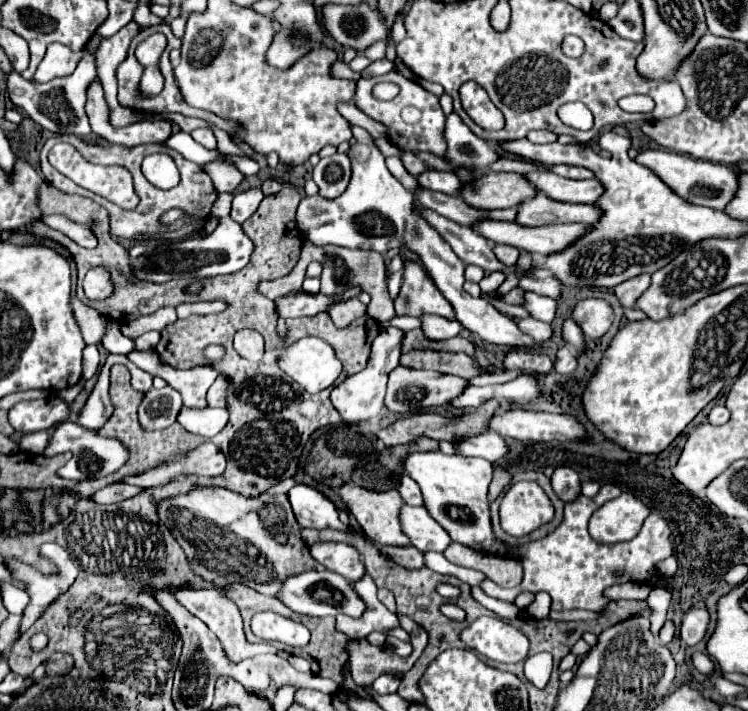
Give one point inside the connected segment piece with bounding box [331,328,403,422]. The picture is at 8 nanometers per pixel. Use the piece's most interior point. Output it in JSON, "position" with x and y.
{"position":[360,397]}

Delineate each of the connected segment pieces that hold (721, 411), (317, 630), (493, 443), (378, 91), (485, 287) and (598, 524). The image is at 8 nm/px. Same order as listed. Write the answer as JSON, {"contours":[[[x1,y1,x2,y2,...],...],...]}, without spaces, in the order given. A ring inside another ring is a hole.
{"contours":[[[717,404,709,414,711,424,725,424,727,420,729,420,729,410,725,406,721,406,721,404]],[[303,618,303,624,311,630,307,654,319,660,319,674,341,684,349,638,335,630,335,618]],[[481,432,481,436,469,436,465,440,455,440,459,454,463,456,481,456,489,462,495,462,505,456,505,440,493,432]],[[383,82,375,85,374,96,377,99,387,101,395,98,398,95,399,91,400,89,397,85,393,83]],[[492,272,486,275,480,282,479,286,482,293,495,291,505,280,505,275,502,272]],[[621,494,593,512,589,520,589,534,599,542,625,542,641,530,647,516,649,508,643,502,639,502,633,494]]]}

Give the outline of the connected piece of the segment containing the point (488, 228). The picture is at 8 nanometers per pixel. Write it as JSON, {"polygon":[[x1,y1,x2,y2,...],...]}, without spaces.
{"polygon":[[481,220,475,224,477,232,495,244,509,244,523,252,549,256,553,252,565,250,571,242,575,242,583,232,587,232,587,224,555,224,541,228,525,228,517,222,499,222,499,220]]}

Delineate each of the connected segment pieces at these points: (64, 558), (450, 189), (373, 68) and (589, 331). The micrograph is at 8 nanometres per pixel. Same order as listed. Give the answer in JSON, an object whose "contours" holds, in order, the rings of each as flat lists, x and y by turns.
{"contours":[[[45,542,45,544,39,548,39,554,41,554,43,558,51,560,51,562,57,566,57,572,55,572,55,574,41,574,41,572,35,570,31,564,25,564,25,562,21,562,21,560,17,560,17,558,7,558,7,560,5,560,5,566,7,566,7,570,11,572,11,576,27,586,27,594,29,594,29,598,31,598,29,604,27,604,27,608,25,608,25,612,23,612,19,634,27,632,27,630,31,628,31,624,43,614,43,610,45,610,59,594,63,594,63,592,73,584,73,580,75,580,75,576,77,576,77,566,75,566,75,562,71,560,69,552,67,552,65,548,61,548,59,544,55,544,55,542]],[[429,170,427,174,423,172,419,176,419,184,429,190,443,192,443,194,457,194,461,188,461,182,457,180,457,176,453,176,449,172,439,172,439,170,433,170,433,172]],[[377,60,377,62,371,62,371,66,361,72,361,76,363,78,373,78,373,76,383,76,391,70,393,70,393,64,389,60]],[[597,298,579,300,573,310,573,320,587,338,601,338,611,328,611,306]]]}

